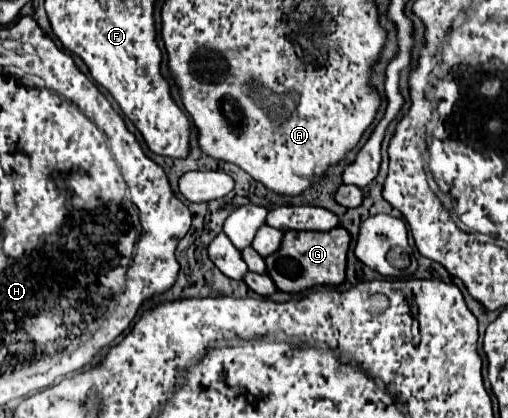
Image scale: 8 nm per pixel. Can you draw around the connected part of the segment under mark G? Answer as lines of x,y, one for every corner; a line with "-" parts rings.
335,228
331,232
285,232
281,248
267,256
267,274
273,278
275,286
283,292
299,294
313,286
339,286
345,282
347,252
351,236
345,228

